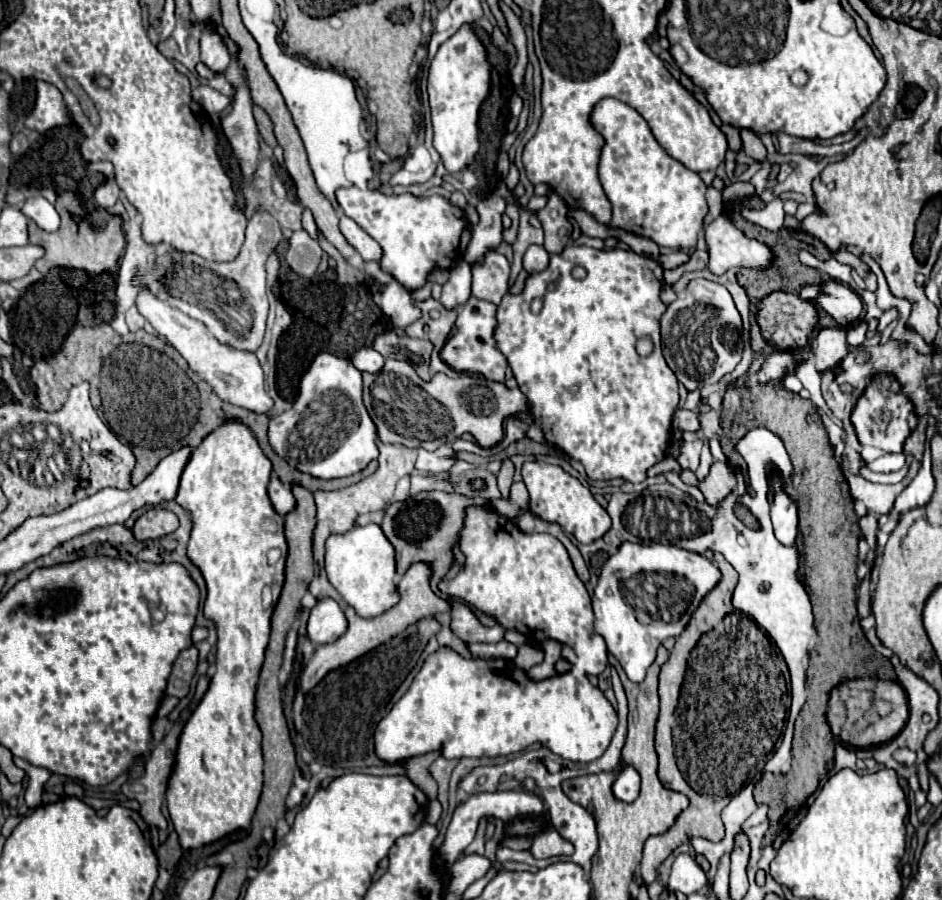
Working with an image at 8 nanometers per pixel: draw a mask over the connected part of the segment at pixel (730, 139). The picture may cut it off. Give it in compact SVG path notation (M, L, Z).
M722 124L721 131L727 136L727 144L729 144L729 148L731 148L733 152L739 152L739 150L741 150L740 129L728 124Z

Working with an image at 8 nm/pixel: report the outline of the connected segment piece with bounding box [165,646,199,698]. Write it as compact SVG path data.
M191 646L179 654L179 658L173 664L171 676L167 678L165 696L175 696L175 698L187 696L189 686L191 686L191 678L195 674L195 666L197 666L197 654L199 652L195 646Z

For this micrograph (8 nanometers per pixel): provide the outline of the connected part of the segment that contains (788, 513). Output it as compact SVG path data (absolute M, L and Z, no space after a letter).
M771 474L771 486L775 490L775 500L771 504L771 520L777 540L783 546L795 546L799 536L799 520L795 500L783 492L783 482L777 474Z

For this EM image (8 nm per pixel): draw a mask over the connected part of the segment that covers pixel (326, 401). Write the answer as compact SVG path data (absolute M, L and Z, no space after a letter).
M319 354L301 378L295 406L269 420L269 444L295 470L315 478L361 472L379 456L377 430L363 404L361 372L345 358Z

